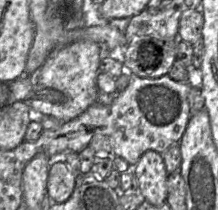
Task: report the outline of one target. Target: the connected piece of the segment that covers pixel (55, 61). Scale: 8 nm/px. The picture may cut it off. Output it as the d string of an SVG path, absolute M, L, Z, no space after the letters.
M80 40L57 48L50 54L42 67L29 77L33 79L33 87L35 84L58 90L65 95L65 100L55 103L31 98L28 101L30 109L44 115L54 116L65 122L79 116L97 102L96 78L99 74L100 59L101 47L93 41Z

